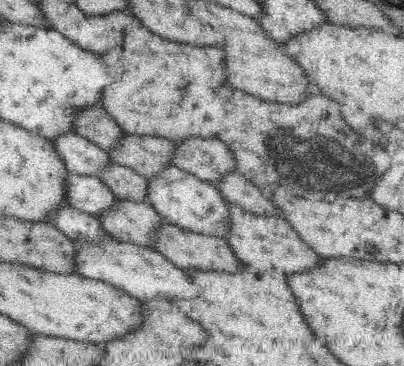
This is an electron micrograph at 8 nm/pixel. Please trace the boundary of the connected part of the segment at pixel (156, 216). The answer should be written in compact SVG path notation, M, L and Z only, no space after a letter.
M119 199L108 210L97 214L108 234L123 242L151 247L154 234L164 224L164 218L149 202Z

